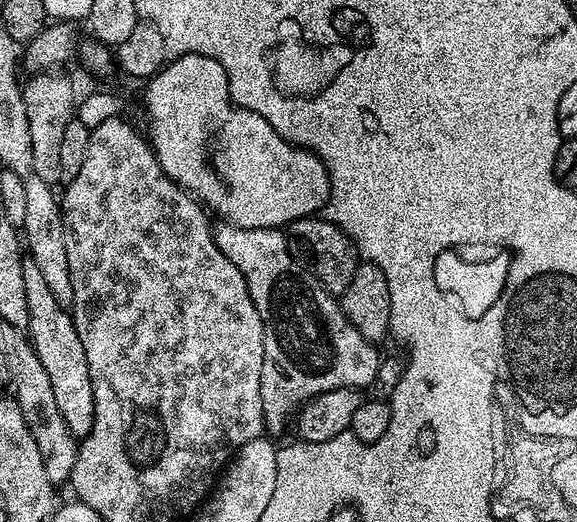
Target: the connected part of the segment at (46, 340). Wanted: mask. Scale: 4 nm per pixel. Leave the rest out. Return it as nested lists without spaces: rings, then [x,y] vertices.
[[[25,255],[22,256],[21,262],[23,284],[27,287],[27,336],[33,344],[35,355],[39,355],[39,363],[43,363],[43,368],[51,378],[51,388],[55,390],[55,400],[70,435],[75,439],[86,437],[93,426],[95,395],[91,387],[91,371],[87,367],[87,355],[83,351],[83,343],[79,343],[79,331],[73,322],[73,314],[59,303],[59,299],[55,299],[55,295],[51,295],[51,290],[47,287],[35,259]]]

